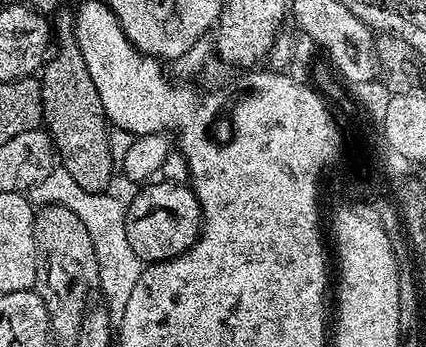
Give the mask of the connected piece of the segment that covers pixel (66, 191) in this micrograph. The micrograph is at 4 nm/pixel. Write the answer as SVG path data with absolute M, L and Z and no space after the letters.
M62 167L54 168L43 183L27 190L27 196L34 206L41 207L46 203L56 203L65 205L67 211L75 211L79 219L83 222L83 227L87 227L91 235L91 244L95 247L95 255L99 263L99 295L105 299L103 309L109 314L113 323L120 323L123 319L123 311L127 311L127 302L131 300L131 290L135 288L135 283L139 283L139 275L143 268L143 263L139 255L135 255L131 242L127 239L127 223L125 222L126 202L120 201L117 197L112 197L109 191L102 193L92 193L79 187L75 180L71 179L71 174Z

